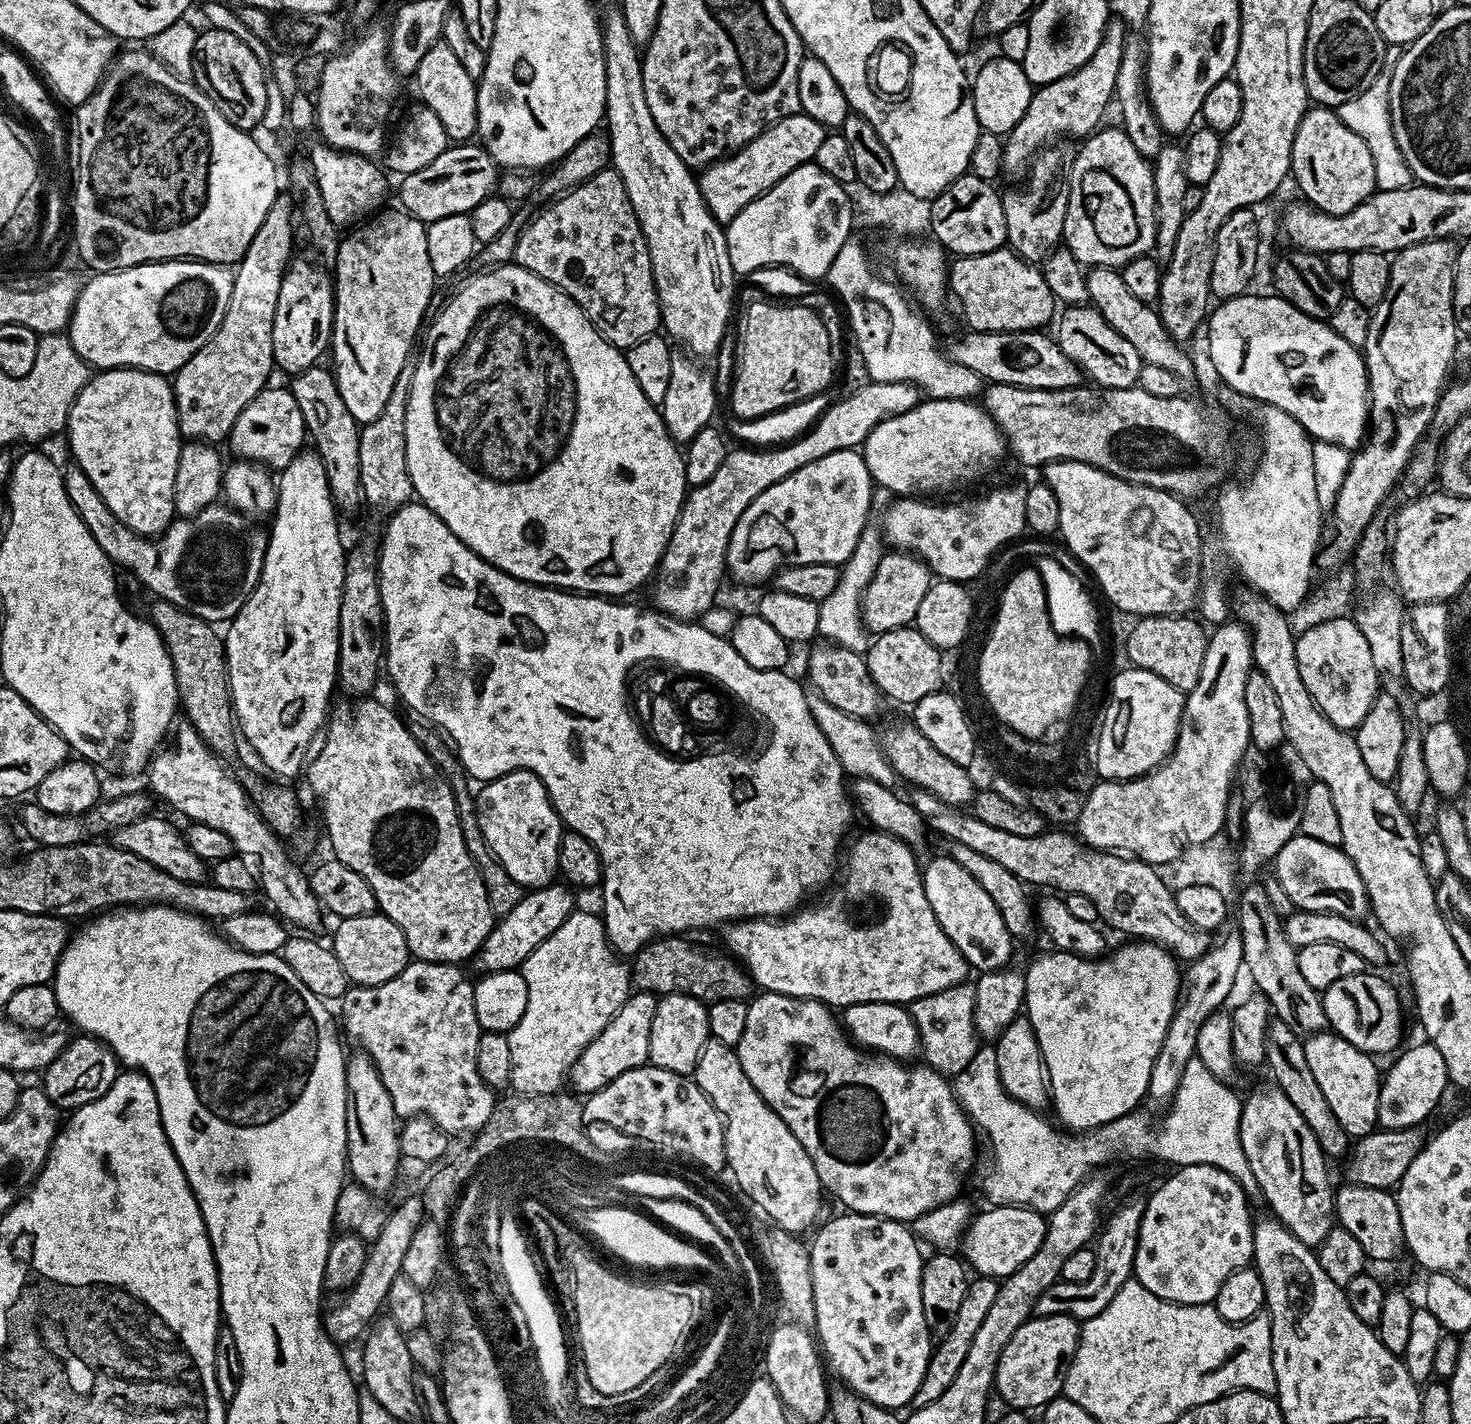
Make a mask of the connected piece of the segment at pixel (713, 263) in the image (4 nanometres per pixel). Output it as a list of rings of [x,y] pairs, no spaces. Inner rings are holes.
[[[612,6],[602,12],[600,33],[606,62],[604,120],[606,128],[608,124],[606,135],[612,151],[610,164],[622,178],[624,193],[628,196],[650,250],[650,266],[656,283],[663,331],[673,341],[676,339],[678,343],[685,344],[689,348],[685,349],[693,357],[712,356],[724,340],[728,315],[732,312],[732,295],[735,294],[738,283],[738,277],[730,266],[725,229],[710,214],[693,169],[682,162],[682,158],[678,158],[674,146],[670,146],[670,142],[662,138],[662,130],[654,126],[654,117],[650,115],[650,105],[646,102],[646,90],[642,87],[642,56],[638,46],[630,38],[630,30],[626,30],[626,18],[620,13],[619,7]]]

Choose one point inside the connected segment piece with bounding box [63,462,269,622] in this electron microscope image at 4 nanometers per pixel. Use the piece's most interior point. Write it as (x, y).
(208, 565)

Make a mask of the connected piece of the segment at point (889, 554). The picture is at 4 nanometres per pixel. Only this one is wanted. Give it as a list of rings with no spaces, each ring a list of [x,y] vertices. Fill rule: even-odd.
[[[903,550],[885,551],[872,580],[865,586],[860,600],[863,627],[872,634],[909,627],[915,621],[918,606],[922,598],[926,598],[926,590],[930,590],[933,582],[933,572],[919,556]]]

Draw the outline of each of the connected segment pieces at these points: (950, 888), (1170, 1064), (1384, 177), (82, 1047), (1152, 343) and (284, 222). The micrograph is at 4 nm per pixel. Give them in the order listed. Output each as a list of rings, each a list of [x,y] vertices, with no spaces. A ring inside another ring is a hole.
[[[948,854],[936,856],[922,868],[926,902],[930,902],[930,910],[934,910],[934,918],[938,918],[938,926],[954,942],[954,946],[962,954],[969,969],[981,972],[999,972],[1009,967],[1014,939],[1007,932],[998,907],[982,886],[966,870],[951,859]]]
[[[1225,929],[1211,949],[1206,951],[1200,959],[1191,961],[1191,964],[1187,967],[1182,1001],[1177,1005],[1176,1012],[1171,1018],[1166,1038],[1163,1039],[1158,1058],[1155,1059],[1154,1068],[1151,1070],[1151,1078],[1148,1084],[1150,1100],[1153,1099],[1164,1104],[1176,1092],[1186,1062],[1195,1057],[1198,1032],[1206,1018],[1212,1016],[1213,1013],[1224,1006],[1223,1003],[1229,998],[1234,988],[1238,972],[1243,969],[1244,951],[1242,950],[1241,934],[1239,929],[1230,929]]]
[[[1386,62],[1382,66],[1378,78],[1374,78],[1374,82],[1370,82],[1370,86],[1366,86],[1366,90],[1362,90],[1362,94],[1358,94],[1358,98],[1350,98],[1350,102],[1341,104],[1338,109],[1341,122],[1350,130],[1354,130],[1354,134],[1358,134],[1358,138],[1362,138],[1366,142],[1366,146],[1374,158],[1376,186],[1382,192],[1402,190],[1414,180],[1410,166],[1406,162],[1406,158],[1402,158],[1402,150],[1398,150],[1398,142],[1392,133],[1392,119],[1388,105],[1391,81],[1392,64]]]
[[[76,1034],[73,1040],[71,1037],[65,1043],[63,1050],[54,1058],[54,1062],[50,1062],[50,1066],[43,1069],[42,1087],[56,1108],[75,1110],[102,1098],[102,1094],[110,1090],[110,1086],[121,1071],[120,1061],[103,1040],[87,1034]]]
[[[1092,268],[1087,273],[1088,298],[1091,307],[1096,308],[1138,350],[1141,361],[1145,364],[1165,367],[1181,378],[1192,376],[1192,364],[1189,353],[1170,335],[1162,322],[1159,311],[1151,303],[1134,298],[1126,287],[1123,275],[1115,268]]]
[[[284,194],[277,195],[274,206],[266,214],[258,234],[250,238],[246,254],[235,265],[230,290],[230,306],[220,323],[220,329],[174,373],[176,394],[176,417],[180,423],[181,437],[192,442],[217,442],[231,433],[234,422],[242,410],[269,383],[268,375],[274,372],[274,310],[278,310],[278,290],[282,290],[282,278],[288,265],[294,259],[292,253],[292,216],[294,220],[294,200]]]

